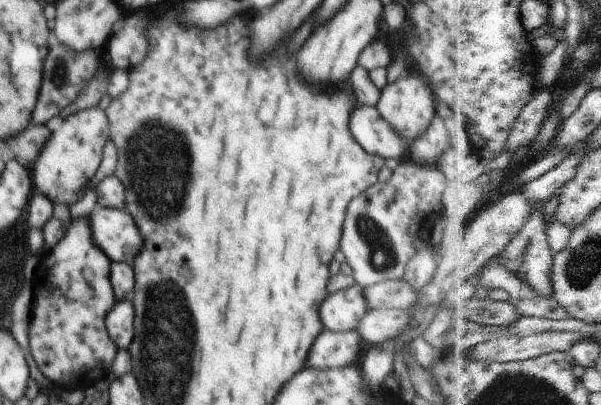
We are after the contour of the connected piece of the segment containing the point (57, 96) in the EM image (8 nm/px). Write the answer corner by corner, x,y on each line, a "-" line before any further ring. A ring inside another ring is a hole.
53,31
49,35
48,41
49,55
47,55
45,67
43,67
43,81
41,81
39,99
33,109
33,123
43,125
50,125
58,119
61,109
70,106
77,99
77,94
83,91
85,85
93,79
93,75
99,71
103,63
99,59
98,53
93,49
77,53
77,51
65,47
59,39
55,39

